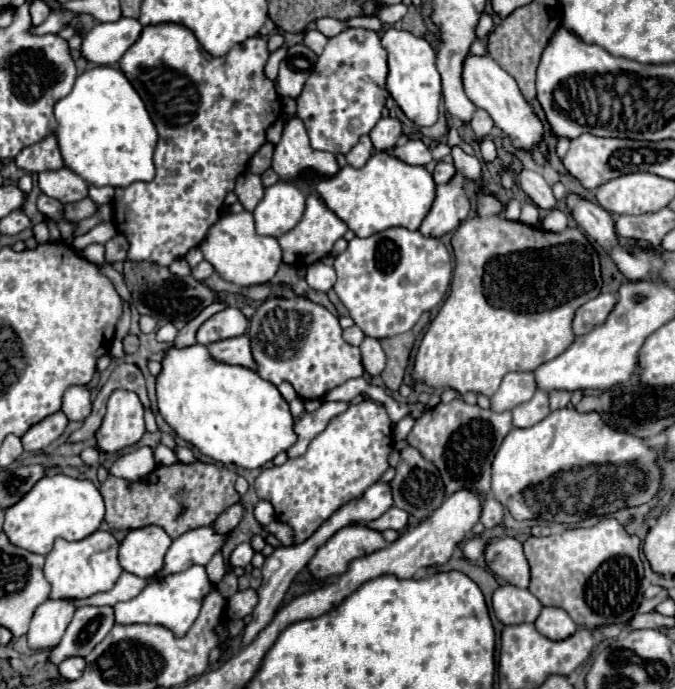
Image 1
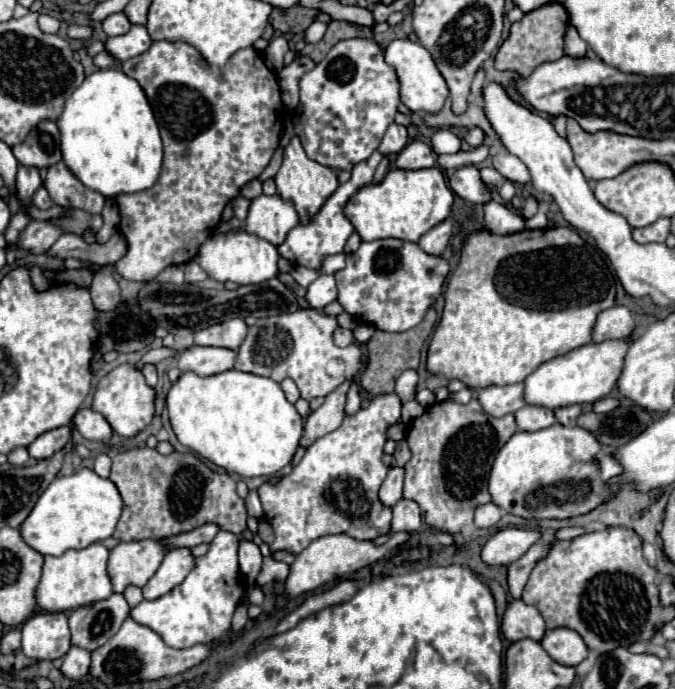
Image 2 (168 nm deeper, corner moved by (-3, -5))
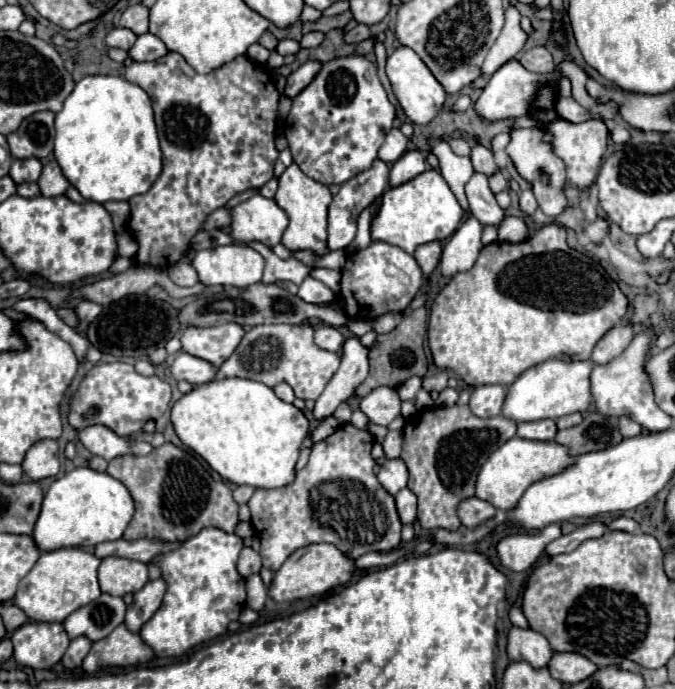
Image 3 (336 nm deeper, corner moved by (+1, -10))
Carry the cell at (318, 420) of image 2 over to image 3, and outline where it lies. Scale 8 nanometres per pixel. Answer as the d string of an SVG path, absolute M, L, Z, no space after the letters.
M349 338L343 344L343 356L341 356L341 366L331 378L331 382L325 386L323 394L317 398L313 416L315 420L325 420L333 416L337 406L347 400L355 388L365 380L369 372L369 362L367 362L367 348L361 346L359 338Z

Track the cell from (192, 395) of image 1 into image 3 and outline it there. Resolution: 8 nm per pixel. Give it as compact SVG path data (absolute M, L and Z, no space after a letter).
M223 378L223 380L211 380L207 384L195 386L191 392L183 394L173 404L173 408L171 408L171 422L173 422L173 428L175 428L177 436L179 436L179 440L185 446L189 446L191 450L195 450L221 478L225 478L225 480L229 480L229 482L233 482L237 486L247 484L247 486L253 486L253 488L281 488L281 486L287 486L289 482L293 482L293 478L295 478L293 466L295 466L295 462L299 458L299 448L301 448L301 444L303 444L303 440L307 438L307 432L309 432L309 422L307 422L307 418L303 416L301 410L297 410L293 404L287 404L287 402L279 400L275 396L275 392L269 386L265 386L263 382L255 382L255 380L247 380L247 378Z

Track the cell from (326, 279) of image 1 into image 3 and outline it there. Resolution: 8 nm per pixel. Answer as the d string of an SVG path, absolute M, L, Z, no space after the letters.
M307 276L303 280L303 284L299 286L299 294L297 294L303 302L309 302L309 304L325 304L325 306L331 306L335 302L335 292L325 286L321 280L315 280L311 276Z

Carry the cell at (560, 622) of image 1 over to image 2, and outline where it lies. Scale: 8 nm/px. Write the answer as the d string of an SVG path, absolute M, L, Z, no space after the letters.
M571 629L547 631L541 645L551 659L567 667L577 667L581 661L587 659L587 653L589 653L587 645Z

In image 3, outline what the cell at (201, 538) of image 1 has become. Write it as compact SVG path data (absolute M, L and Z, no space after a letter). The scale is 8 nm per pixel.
M157 578L147 582L139 592L135 592L133 604L127 608L125 624L129 630L139 632L139 628L157 612L165 596L165 580Z

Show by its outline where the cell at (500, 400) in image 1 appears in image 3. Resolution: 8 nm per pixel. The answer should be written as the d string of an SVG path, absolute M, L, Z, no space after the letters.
M479 386L471 392L469 408L479 418L495 418L501 414L501 402L505 402L505 386Z

